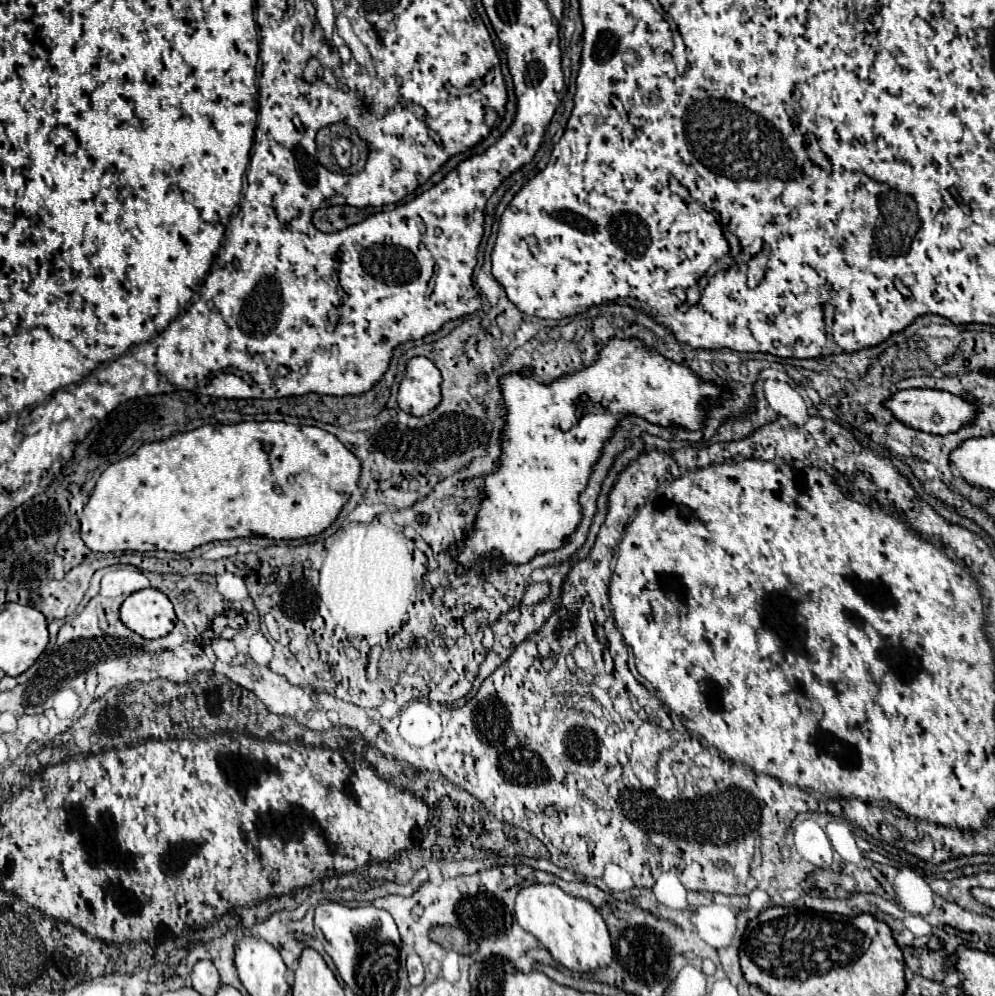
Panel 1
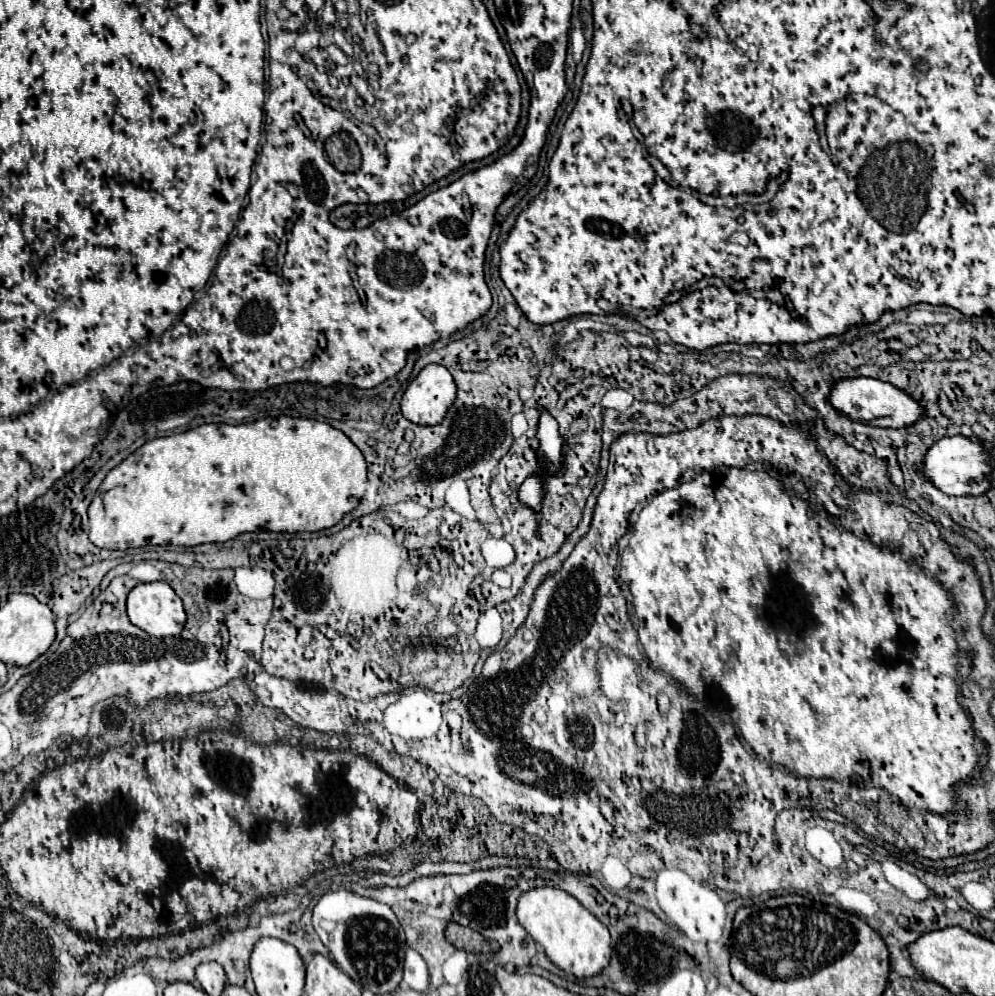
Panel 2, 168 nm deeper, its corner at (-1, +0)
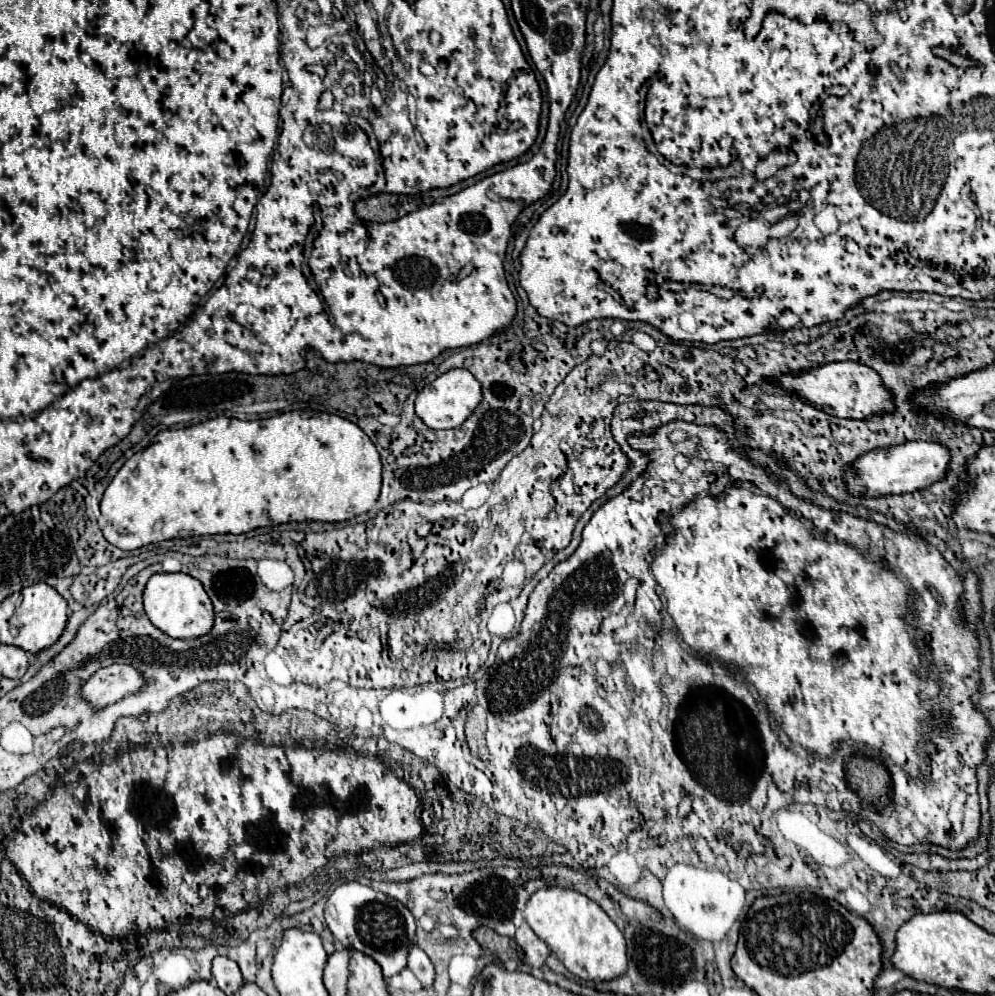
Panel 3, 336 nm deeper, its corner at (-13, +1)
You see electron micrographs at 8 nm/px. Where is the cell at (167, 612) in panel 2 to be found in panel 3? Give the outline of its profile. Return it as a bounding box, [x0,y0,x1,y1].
[143,572,215,640]

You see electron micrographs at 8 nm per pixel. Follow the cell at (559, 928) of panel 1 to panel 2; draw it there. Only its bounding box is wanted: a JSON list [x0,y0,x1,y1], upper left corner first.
[517,887,611,979]

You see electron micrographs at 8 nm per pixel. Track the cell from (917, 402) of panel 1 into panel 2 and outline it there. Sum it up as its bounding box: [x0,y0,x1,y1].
[829,377,925,429]

